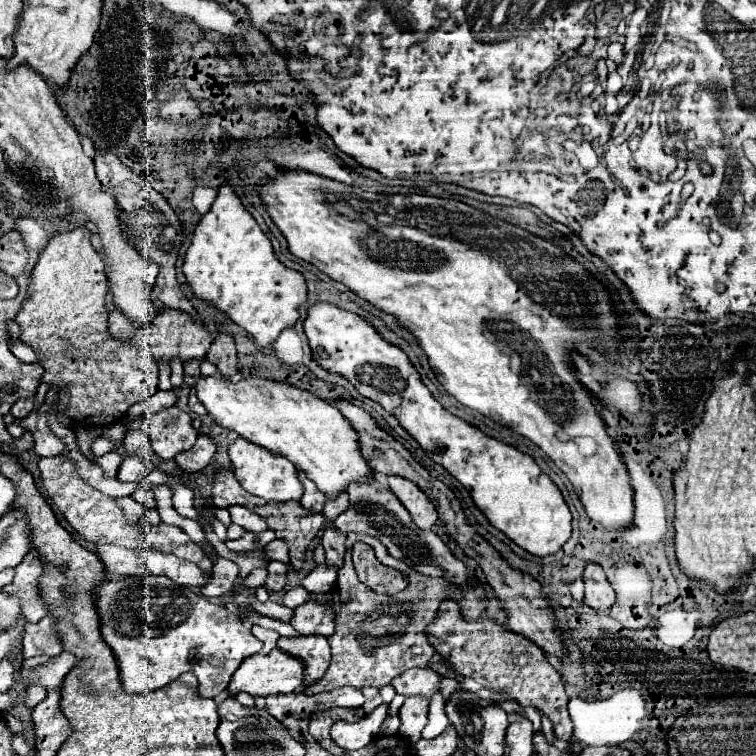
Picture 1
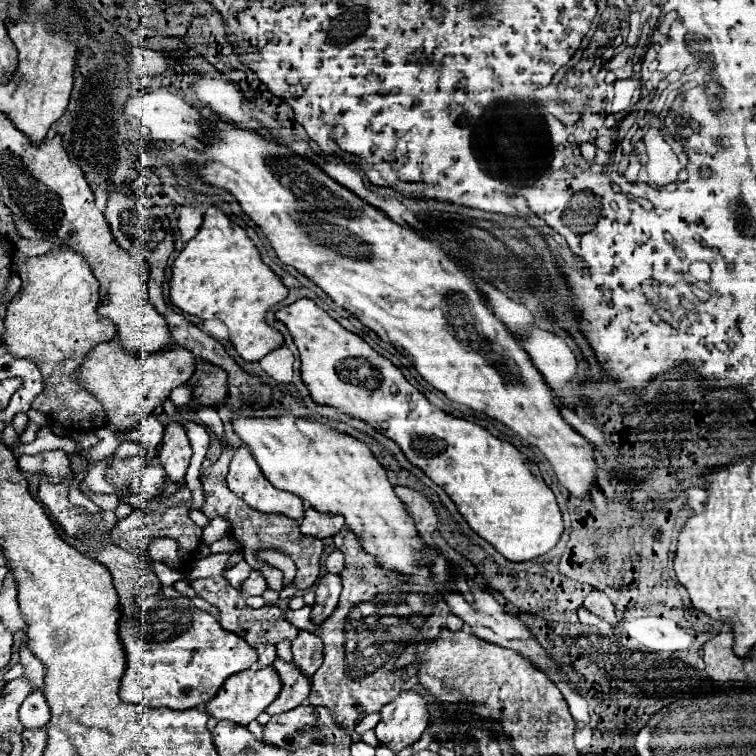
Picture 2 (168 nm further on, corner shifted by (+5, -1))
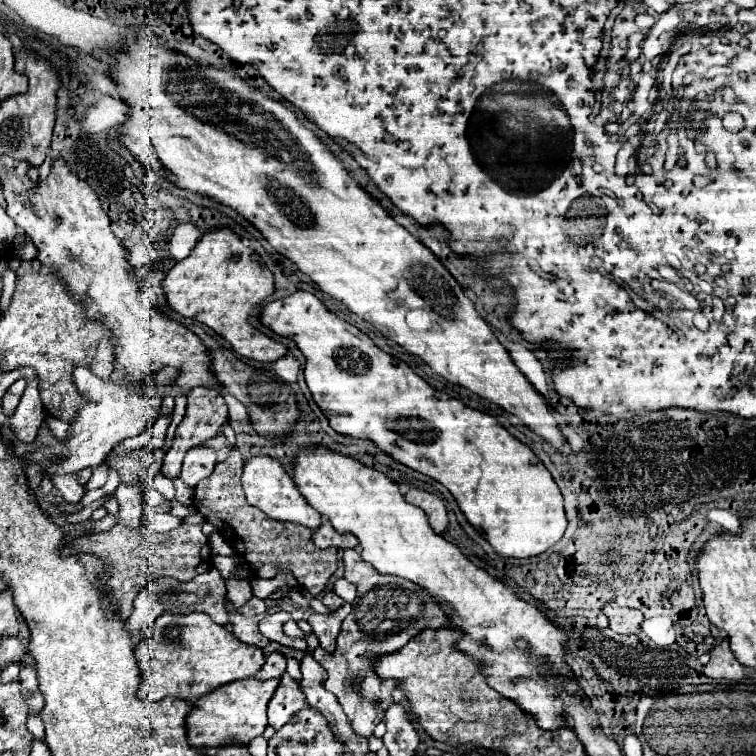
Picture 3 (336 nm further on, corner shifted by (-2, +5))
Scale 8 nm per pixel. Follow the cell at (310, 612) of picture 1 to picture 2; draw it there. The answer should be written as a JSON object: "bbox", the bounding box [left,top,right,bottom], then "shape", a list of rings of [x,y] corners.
{"bbox":[293,632,323,678],"shape":[[[299,632],[293,640],[293,660],[307,678],[313,678],[323,662],[323,642],[311,632]]]}

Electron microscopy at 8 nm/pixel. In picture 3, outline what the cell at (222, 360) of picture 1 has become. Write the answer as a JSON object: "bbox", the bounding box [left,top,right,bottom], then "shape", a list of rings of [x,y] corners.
{"bbox":[162,386,228,478],"shape":[[[198,386],[192,388],[188,394],[188,408],[184,414],[184,420],[178,424],[176,430],[176,438],[172,448],[168,450],[168,454],[164,456],[164,464],[162,464],[162,474],[168,478],[176,478],[180,474],[180,466],[182,466],[182,458],[186,454],[186,450],[190,450],[190,446],[200,446],[204,440],[214,438],[220,430],[220,426],[228,420],[228,406],[224,396],[220,394],[220,390],[214,388],[206,388],[206,386]]]}

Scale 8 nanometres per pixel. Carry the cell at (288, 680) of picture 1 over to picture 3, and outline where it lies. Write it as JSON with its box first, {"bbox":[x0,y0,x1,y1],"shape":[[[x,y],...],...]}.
{"bbox":[186,678,280,748],"shape":[[[244,678],[238,682],[230,682],[226,686],[220,686],[218,690],[206,694],[206,698],[200,698],[192,710],[192,714],[186,720],[188,736],[192,746],[200,748],[218,748],[226,742],[250,742],[254,736],[262,734],[268,718],[266,718],[266,706],[278,688],[280,678],[270,680],[258,680],[258,678]]]}

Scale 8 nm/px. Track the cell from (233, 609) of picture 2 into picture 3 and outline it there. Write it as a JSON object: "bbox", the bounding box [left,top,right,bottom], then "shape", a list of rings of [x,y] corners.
{"bbox":[224,600,302,660],"shape":[[[224,600],[224,606],[226,606],[228,616],[230,616],[232,632],[238,634],[238,638],[240,638],[242,642],[262,648],[264,654],[270,654],[270,652],[278,650],[278,652],[284,652],[284,656],[294,656],[294,658],[298,658],[298,660],[302,658],[302,652],[300,652],[300,650],[282,646],[282,644],[278,644],[278,642],[274,642],[274,640],[264,638],[264,636],[260,634],[260,630],[258,630],[258,616],[252,616],[252,618],[244,616],[230,600]]]}

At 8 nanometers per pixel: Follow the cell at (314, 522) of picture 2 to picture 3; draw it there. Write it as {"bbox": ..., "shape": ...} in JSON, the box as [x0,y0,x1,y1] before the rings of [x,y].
{"bbox":[312,520,358,548],"shape":[[[324,520],[320,524],[320,528],[314,530],[312,542],[318,544],[320,548],[328,548],[328,546],[334,546],[334,548],[354,548],[358,544],[354,534],[350,534],[350,532],[340,534],[338,530],[334,530],[334,526],[330,526],[328,520]]]}

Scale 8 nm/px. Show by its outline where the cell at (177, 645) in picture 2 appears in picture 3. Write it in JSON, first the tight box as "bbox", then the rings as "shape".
{"bbox":[136,612,264,702],"shape":[[[164,612],[150,630],[142,632],[142,640],[136,646],[136,662],[142,674],[138,690],[142,700],[158,702],[174,696],[196,702],[218,686],[254,676],[264,664],[264,652],[258,650],[258,646],[240,642],[224,626],[212,622],[206,612]]]}

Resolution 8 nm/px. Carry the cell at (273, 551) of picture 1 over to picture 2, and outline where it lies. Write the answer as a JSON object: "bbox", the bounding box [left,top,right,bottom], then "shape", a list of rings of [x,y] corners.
{"bbox":[241,572,267,596],"shape":[[[253,572],[253,574],[241,584],[241,590],[247,592],[249,596],[261,596],[261,594],[267,590],[267,582],[265,582],[265,578],[261,576],[261,572]]]}

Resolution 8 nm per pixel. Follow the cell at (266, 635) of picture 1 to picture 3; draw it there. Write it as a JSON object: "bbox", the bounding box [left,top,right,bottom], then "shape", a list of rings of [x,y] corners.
{"bbox":[256,652,286,680],"shape":[[[272,652],[272,654],[266,656],[266,662],[264,662],[264,666],[258,670],[256,678],[260,678],[260,680],[280,678],[280,676],[284,674],[284,670],[286,670],[286,658],[284,658],[284,654]]]}

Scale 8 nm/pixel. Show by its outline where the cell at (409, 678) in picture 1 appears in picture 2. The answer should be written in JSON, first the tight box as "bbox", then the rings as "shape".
{"bbox":[375,690,427,754],"shape":[[[405,690],[393,702],[389,702],[387,706],[381,708],[381,720],[375,726],[375,734],[383,746],[387,746],[395,754],[399,754],[403,748],[415,744],[421,738],[425,728],[427,728],[427,702],[425,702],[425,698],[413,690]]]}

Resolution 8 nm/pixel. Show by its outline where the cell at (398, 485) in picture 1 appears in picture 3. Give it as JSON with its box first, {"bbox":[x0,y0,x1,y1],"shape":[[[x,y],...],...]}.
{"bbox":[406,488,448,534],"shape":[[[410,488],[406,492],[406,502],[414,504],[414,506],[420,506],[426,512],[426,516],[428,516],[430,526],[438,534],[442,534],[448,528],[448,512],[444,508],[444,502],[436,494],[420,490],[420,488]]]}

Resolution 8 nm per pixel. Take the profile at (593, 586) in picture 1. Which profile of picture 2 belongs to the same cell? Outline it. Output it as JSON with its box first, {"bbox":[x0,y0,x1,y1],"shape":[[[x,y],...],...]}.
{"bbox":[583,590,617,624],"shape":[[[593,590],[587,598],[585,598],[585,602],[583,602],[583,606],[589,610],[589,612],[593,612],[595,616],[599,616],[601,620],[605,620],[607,624],[617,624],[617,616],[615,616],[615,608],[613,608],[613,604],[611,604],[611,600],[603,594],[603,592],[599,592],[599,590]]]}

